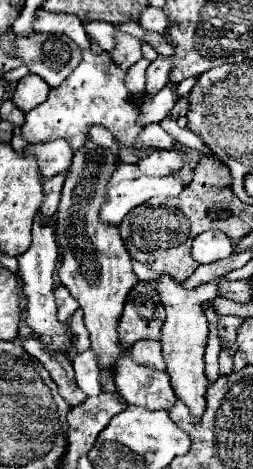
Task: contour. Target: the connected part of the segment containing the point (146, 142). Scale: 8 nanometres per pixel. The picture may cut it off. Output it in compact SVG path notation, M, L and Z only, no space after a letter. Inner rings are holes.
M147 124L141 132L141 136L137 138L137 146L141 150L149 150L149 148L159 148L159 150L169 150L175 146L175 140L169 132L165 132L159 124Z

